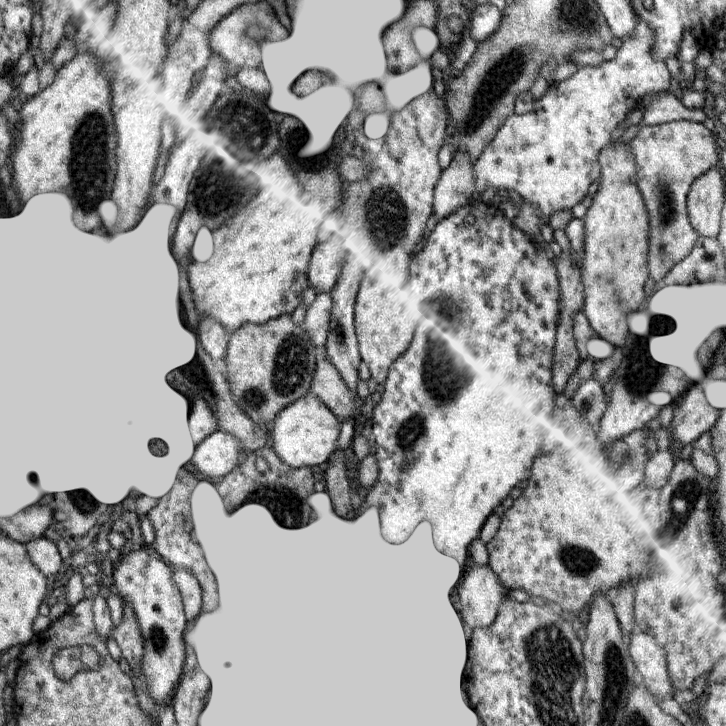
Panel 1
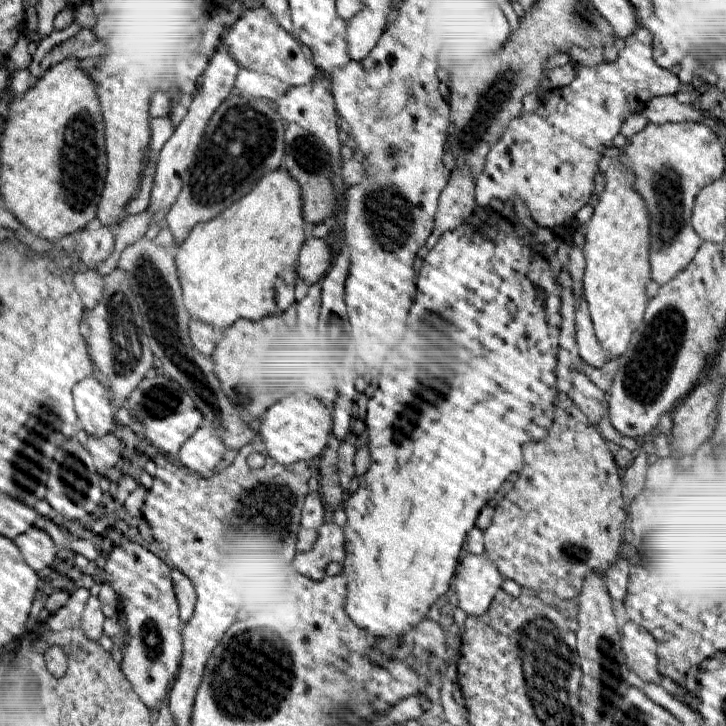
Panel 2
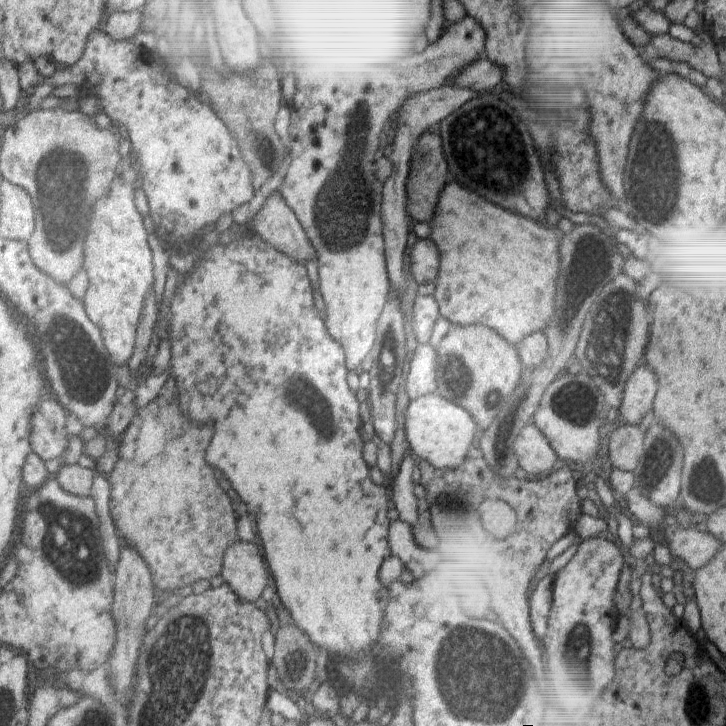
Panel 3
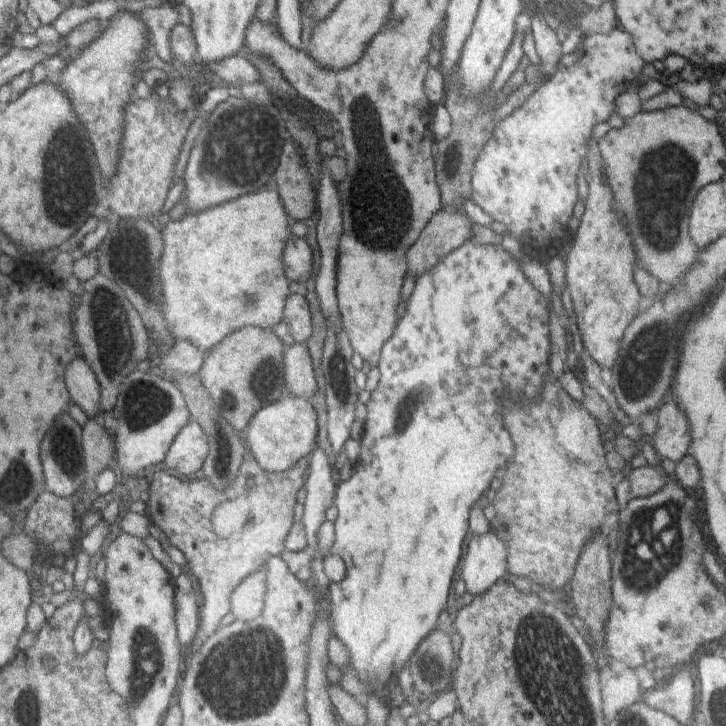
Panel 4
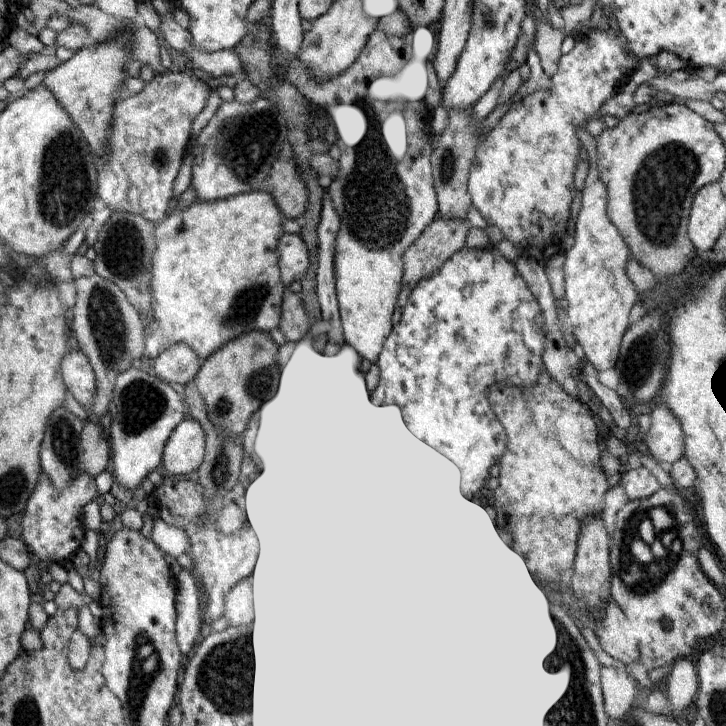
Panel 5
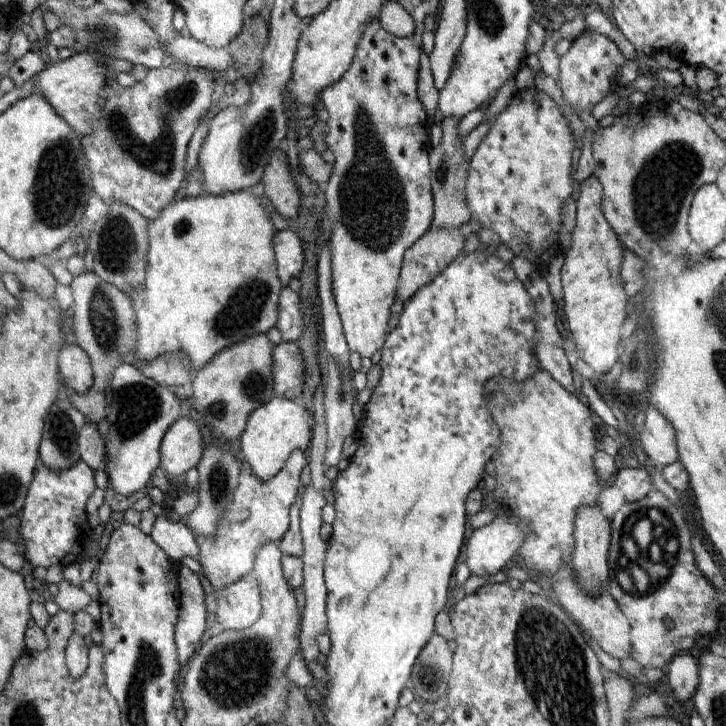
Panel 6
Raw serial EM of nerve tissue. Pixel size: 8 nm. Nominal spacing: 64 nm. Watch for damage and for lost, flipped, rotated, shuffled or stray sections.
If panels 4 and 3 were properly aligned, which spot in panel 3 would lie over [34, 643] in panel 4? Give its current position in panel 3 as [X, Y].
[691, 643]

